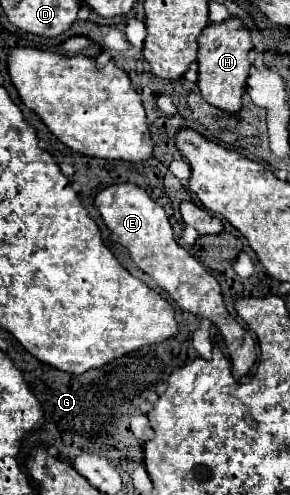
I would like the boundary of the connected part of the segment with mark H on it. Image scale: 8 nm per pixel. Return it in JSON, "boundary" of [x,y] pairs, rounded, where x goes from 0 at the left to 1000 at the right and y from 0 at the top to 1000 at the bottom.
{"boundary":[[[793,34],[766,46],[724,46],[697,59],[683,99],[683,176],[697,196],[724,212],[745,212],[752,220],[772,220],[786,228],[814,228],[834,216],[834,188],[869,131],[862,103],[869,103],[862,59],[821,34]]]}

